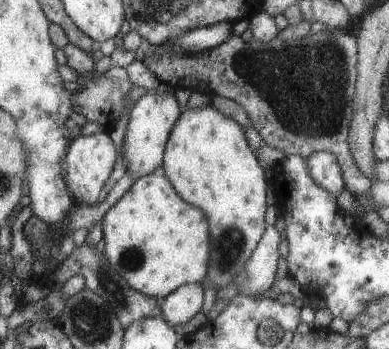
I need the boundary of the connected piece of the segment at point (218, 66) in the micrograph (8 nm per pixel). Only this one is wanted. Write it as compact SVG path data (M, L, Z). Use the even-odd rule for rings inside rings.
M348 30L319 31L308 33L298 40L283 42L277 36L270 42L258 42L253 38L250 42L244 42L242 37L232 36L222 44L198 52L198 54L174 54L170 50L170 44L154 46L146 44L142 49L142 63L147 66L160 82L174 88L188 88L192 91L211 93L222 98L236 102L244 108L245 114L252 120L252 127L262 136L264 142L272 148L284 152L286 158L290 155L300 155L302 158L312 156L314 152L329 152L337 157L344 190L348 190L357 198L371 188L373 181L368 180L360 168L356 166L349 148L348 136L353 115L352 94L356 84L356 72L358 62L357 38Z

